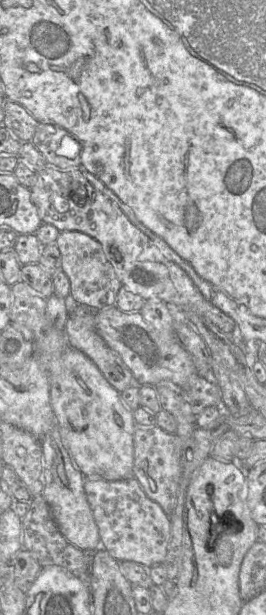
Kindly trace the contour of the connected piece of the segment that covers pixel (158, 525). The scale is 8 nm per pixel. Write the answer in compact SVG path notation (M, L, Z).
M134 477L118 481L86 478L84 491L98 528L101 547L116 561L131 561L147 568L164 561L171 537L169 516L145 494Z

